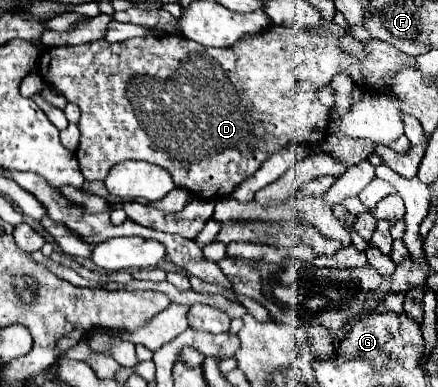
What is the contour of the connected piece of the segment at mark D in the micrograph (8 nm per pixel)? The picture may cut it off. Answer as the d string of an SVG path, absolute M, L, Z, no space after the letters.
M332 22L306 30L273 25L254 34L256 38L238 40L238 46L230 48L208 48L178 34L130 38L116 44L100 38L78 46L46 48L40 56L38 72L46 84L56 86L82 112L76 158L86 180L104 180L108 170L120 162L144 160L166 168L176 186L190 190L194 196L216 200L230 196L272 152L310 140L312 132L324 136L328 108L318 102L316 90L326 86L334 74L346 70L358 86L376 92L388 88L388 80L398 68L416 64L416 58L398 52L388 42L366 42L368 58L360 62L340 48L338 40L344 32Z

